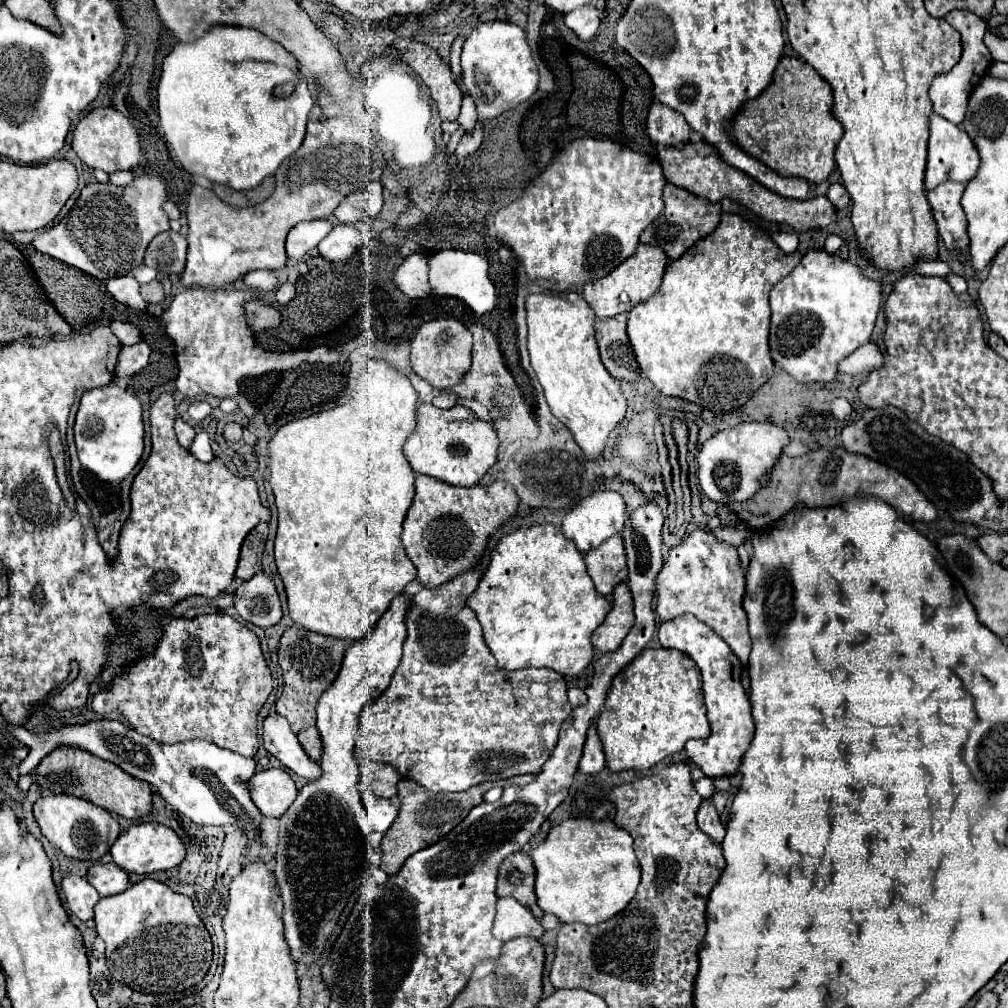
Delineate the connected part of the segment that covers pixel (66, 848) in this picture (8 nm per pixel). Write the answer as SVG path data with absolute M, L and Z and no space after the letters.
M73 795L41 797L33 805L33 813L41 827L41 833L53 843L53 847L57 847L59 851L63 851L67 857L73 857L73 859L85 861L85 859L99 859L107 855L109 847L121 833L119 823L111 817L109 811Z

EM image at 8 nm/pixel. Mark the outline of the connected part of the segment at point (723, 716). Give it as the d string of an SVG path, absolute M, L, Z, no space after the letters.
M683 615L675 621L663 621L659 625L659 643L667 649L677 649L687 653L703 677L703 695L707 705L707 717L711 723L711 735L705 739L691 739L685 745L689 759L707 775L707 777L731 777L741 763L743 753L751 745L753 737L753 719L751 705L741 687L741 663L731 651L731 647L719 637L709 625L703 625L697 617Z

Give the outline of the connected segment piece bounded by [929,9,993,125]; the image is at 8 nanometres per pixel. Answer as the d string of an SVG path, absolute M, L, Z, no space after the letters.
M953 9L951 13L945 15L945 19L947 19L949 25L953 25L961 33L961 39L963 39L963 57L961 57L961 61L949 73L943 75L943 83L933 83L931 85L929 97L933 101L933 111L935 113L939 113L941 117L945 117L947 121L951 121L955 125L961 125L961 121L965 119L965 113L967 113L969 95L975 89L975 85L979 85L979 81L987 75L987 69L993 63L993 57L991 57L989 49L983 43L983 35L985 35L985 29L987 29L985 19L977 17L975 13L971 13L967 9Z

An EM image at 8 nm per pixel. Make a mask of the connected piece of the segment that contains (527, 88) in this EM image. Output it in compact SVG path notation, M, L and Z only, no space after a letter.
M499 19L481 23L477 29L469 33L461 51L461 67L463 67L463 83L471 99L475 101L479 113L479 123L471 133L461 137L453 153L457 159L467 159L467 155L471 155L481 143L483 119L497 117L499 113L513 109L515 105L529 99L537 91L539 71L531 55L531 47L527 43L525 31L515 23L499 21Z

